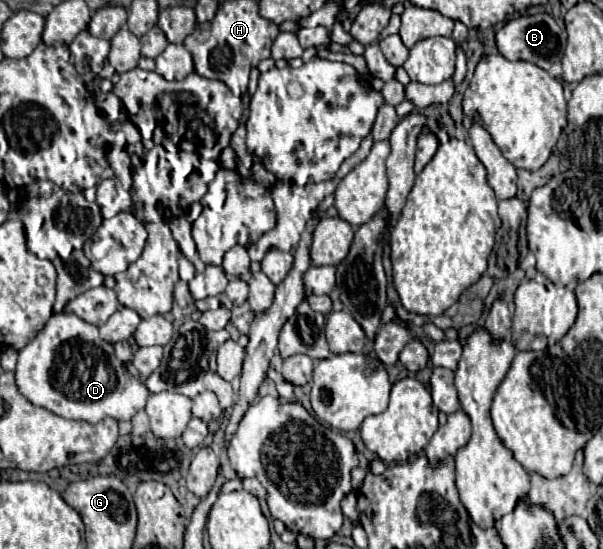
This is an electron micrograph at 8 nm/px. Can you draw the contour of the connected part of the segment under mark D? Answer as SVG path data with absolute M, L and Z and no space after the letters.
M54 313L44 329L18 353L16 383L34 405L66 419L98 423L104 417L130 419L146 405L150 391L118 361L112 343L100 339L98 327L74 313Z

